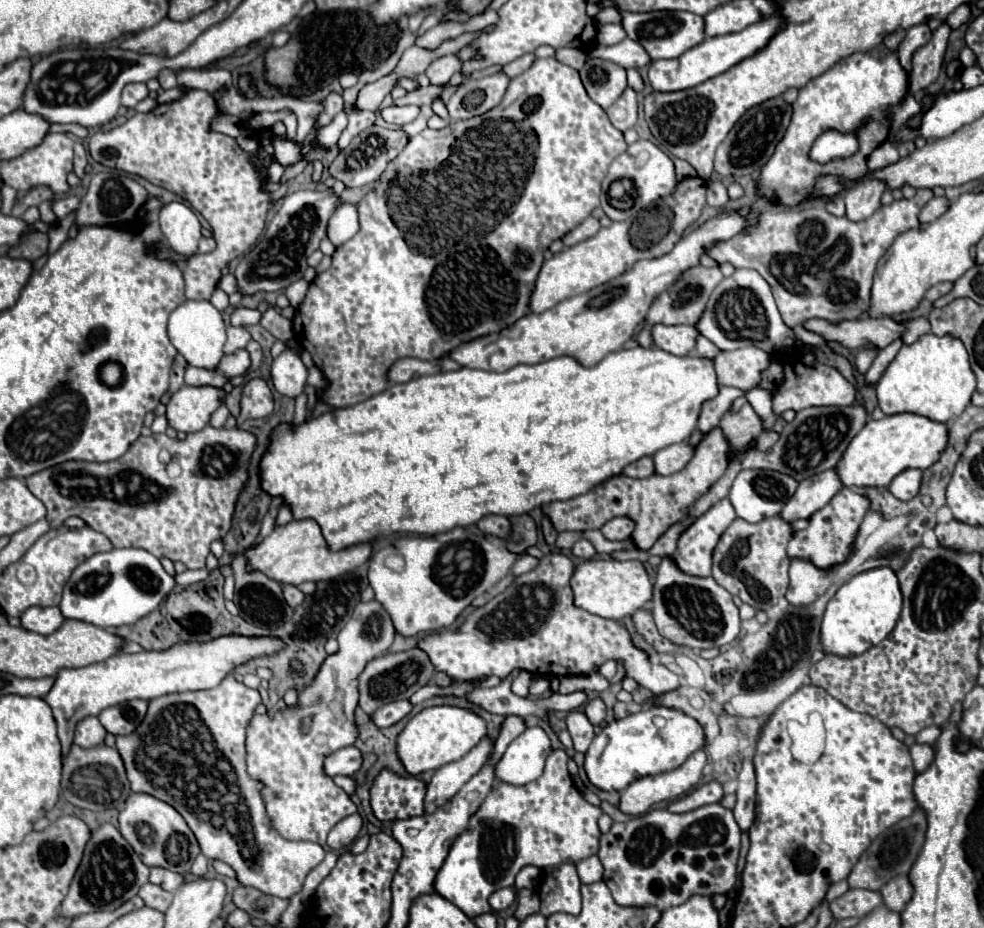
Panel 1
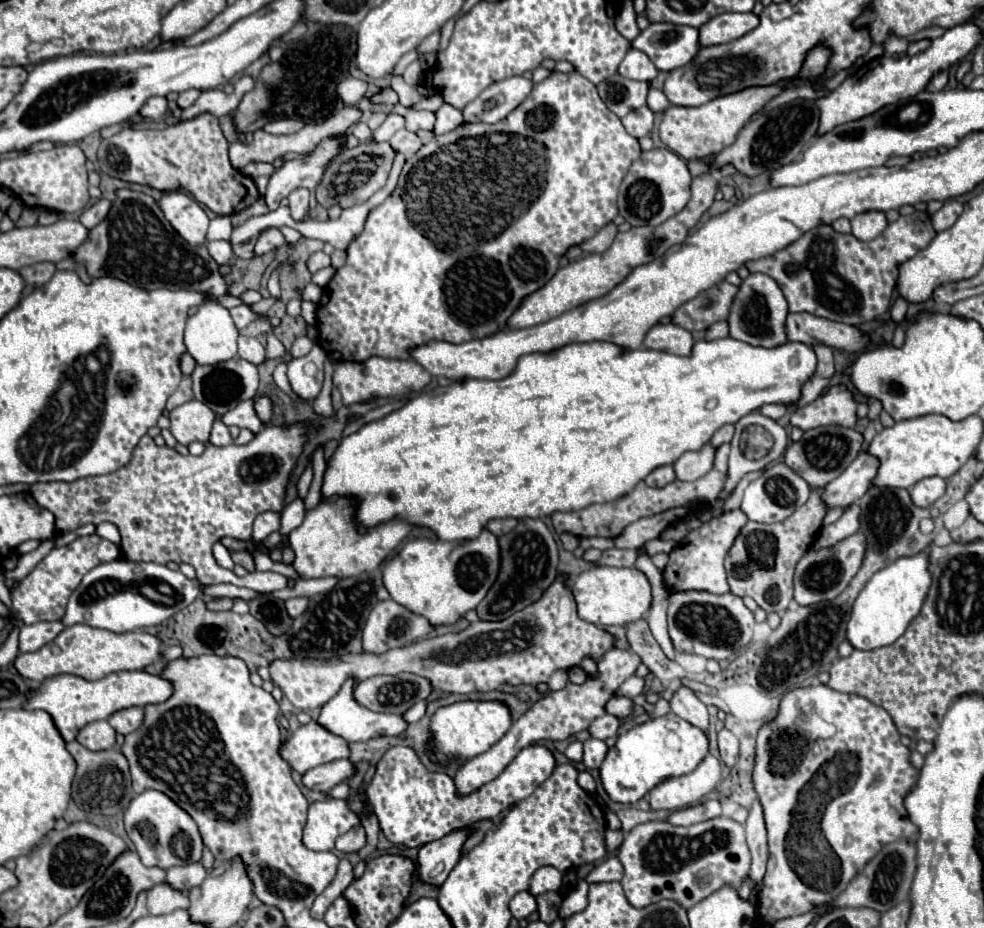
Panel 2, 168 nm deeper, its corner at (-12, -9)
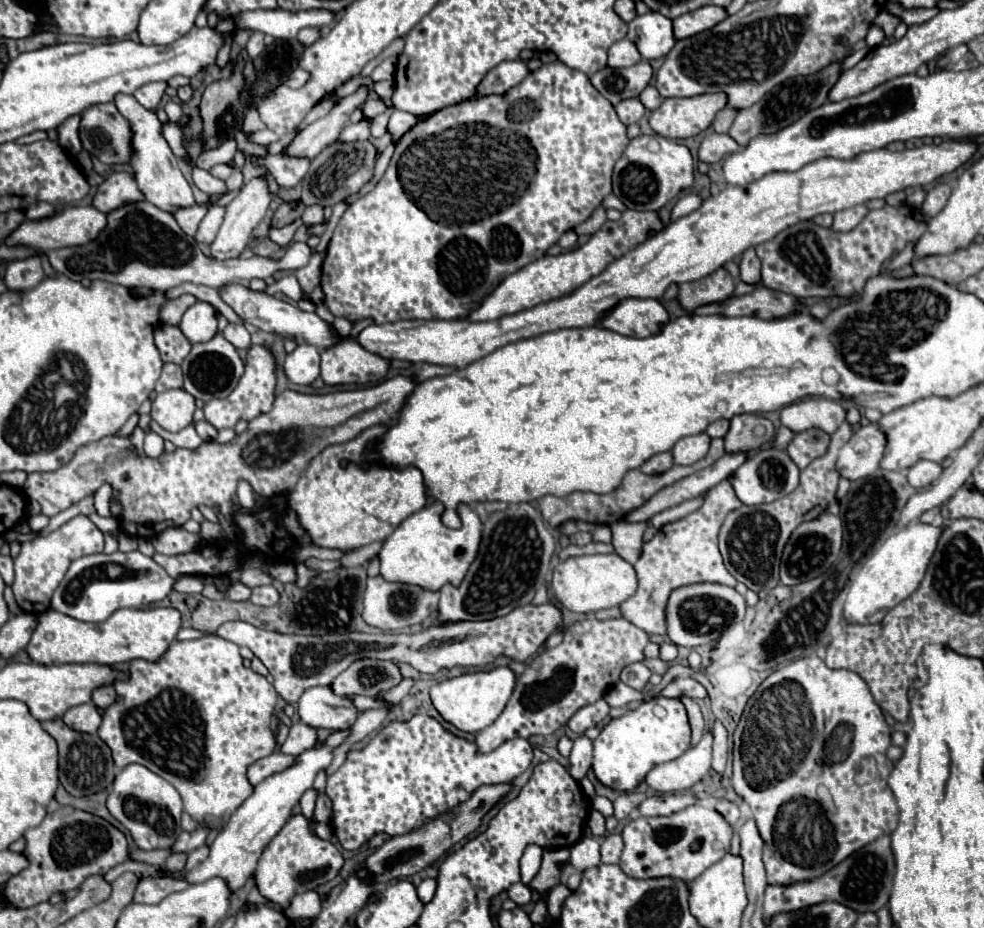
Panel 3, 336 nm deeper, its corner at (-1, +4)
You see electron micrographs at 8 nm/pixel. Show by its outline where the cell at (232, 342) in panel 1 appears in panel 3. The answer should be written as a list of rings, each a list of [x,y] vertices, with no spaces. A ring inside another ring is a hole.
[[[229,323],[229,325],[225,327],[225,331],[223,331],[223,337],[225,337],[231,345],[235,345],[237,349],[249,349],[249,345],[251,345],[249,331],[247,331],[243,325],[233,325],[233,323]]]

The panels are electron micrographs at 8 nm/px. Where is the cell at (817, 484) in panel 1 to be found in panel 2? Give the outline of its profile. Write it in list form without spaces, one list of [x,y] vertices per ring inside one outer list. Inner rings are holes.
[[[862,452],[836,480],[832,480],[822,490],[822,500],[828,510],[846,508],[852,502],[860,500],[870,488],[872,478],[876,476],[878,460],[868,452]]]

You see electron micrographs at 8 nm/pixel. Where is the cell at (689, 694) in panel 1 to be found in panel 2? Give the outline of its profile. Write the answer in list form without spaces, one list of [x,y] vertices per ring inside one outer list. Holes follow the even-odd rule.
[[[722,728],[722,730],[718,732],[718,746],[720,746],[720,756],[722,756],[724,764],[726,764],[728,768],[732,768],[734,756],[738,754],[738,738],[736,738],[730,730]]]

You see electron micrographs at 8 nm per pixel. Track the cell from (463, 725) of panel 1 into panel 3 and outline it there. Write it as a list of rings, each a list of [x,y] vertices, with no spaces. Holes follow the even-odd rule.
[[[495,667],[491,671],[465,673],[433,685],[431,701],[445,721],[453,723],[461,731],[477,733],[487,725],[491,725],[501,715],[513,693],[513,687],[515,687],[515,673],[511,671],[511,667]]]

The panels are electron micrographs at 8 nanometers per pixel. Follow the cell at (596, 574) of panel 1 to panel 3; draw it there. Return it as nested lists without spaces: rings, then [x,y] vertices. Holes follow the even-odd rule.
[[[617,553],[607,555],[581,555],[569,557],[553,569],[553,595],[569,611],[595,613],[599,609],[617,607],[629,599],[637,589],[637,575],[633,565],[621,559]]]

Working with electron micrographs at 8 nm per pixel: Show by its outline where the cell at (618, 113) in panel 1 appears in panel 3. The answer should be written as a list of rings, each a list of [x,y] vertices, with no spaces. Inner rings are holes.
[[[625,99],[619,105],[615,105],[615,111],[625,125],[631,125],[631,123],[637,123],[643,117],[645,107],[639,99]]]

